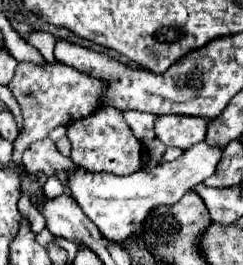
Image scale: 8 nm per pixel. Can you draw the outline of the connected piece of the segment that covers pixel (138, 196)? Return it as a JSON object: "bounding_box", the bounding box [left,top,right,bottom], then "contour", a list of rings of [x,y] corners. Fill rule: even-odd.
{"bounding_box":[66,142,220,244],"contour":[[[200,142],[184,150],[174,162],[162,162],[128,176],[116,176],[110,172],[88,172],[86,168],[66,172],[68,188],[70,196],[80,204],[84,214],[98,226],[100,234],[114,244],[122,244],[144,226],[144,220],[148,218],[152,208],[162,204],[176,204],[192,186],[212,176],[220,156],[220,148],[212,148],[206,142]]]}

